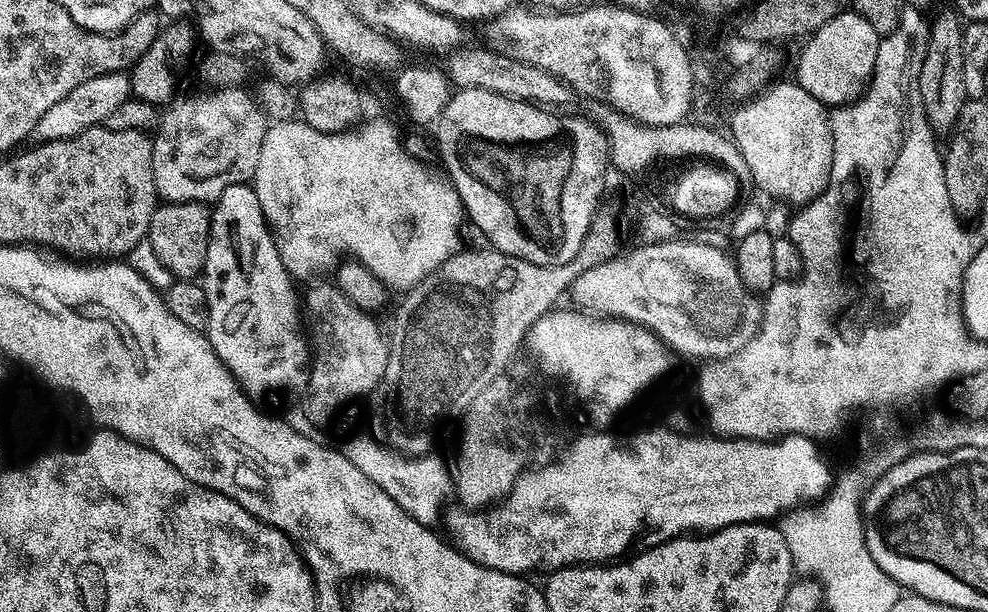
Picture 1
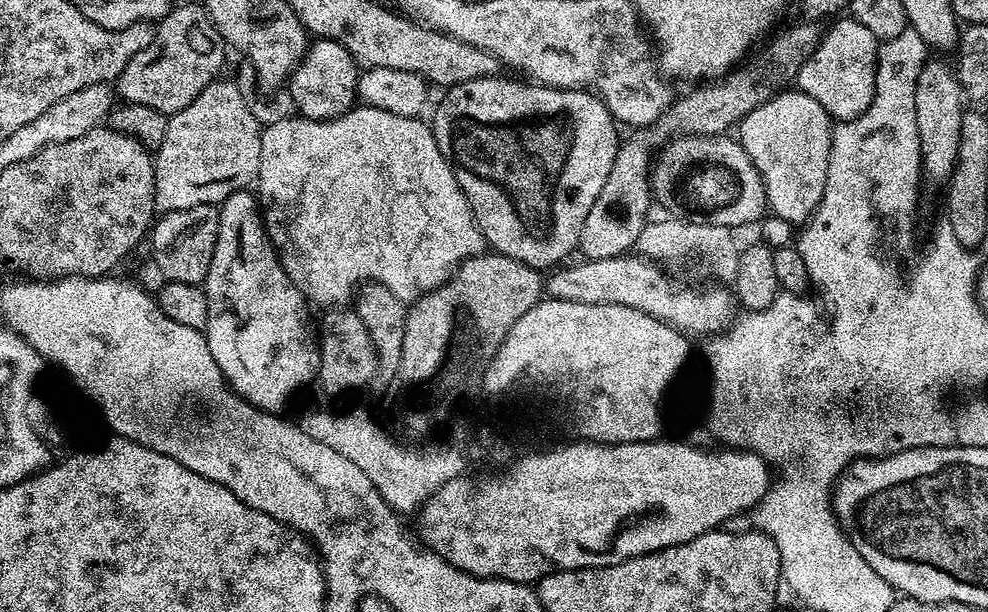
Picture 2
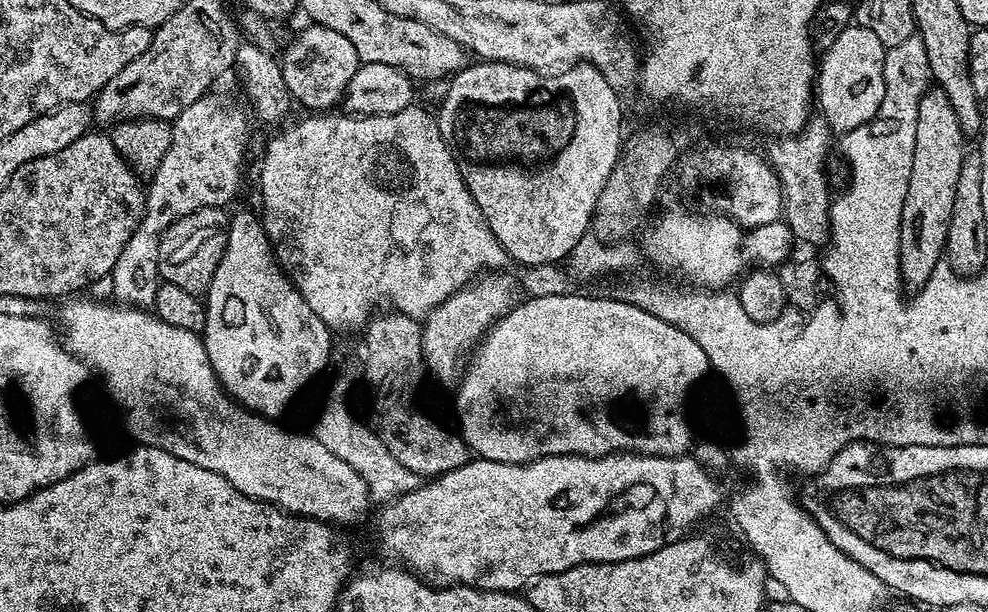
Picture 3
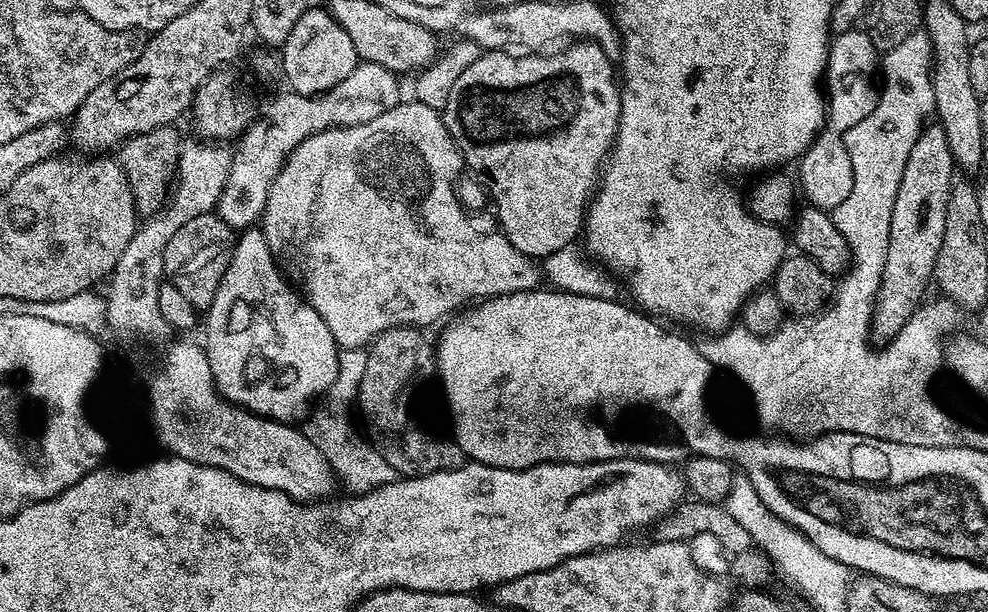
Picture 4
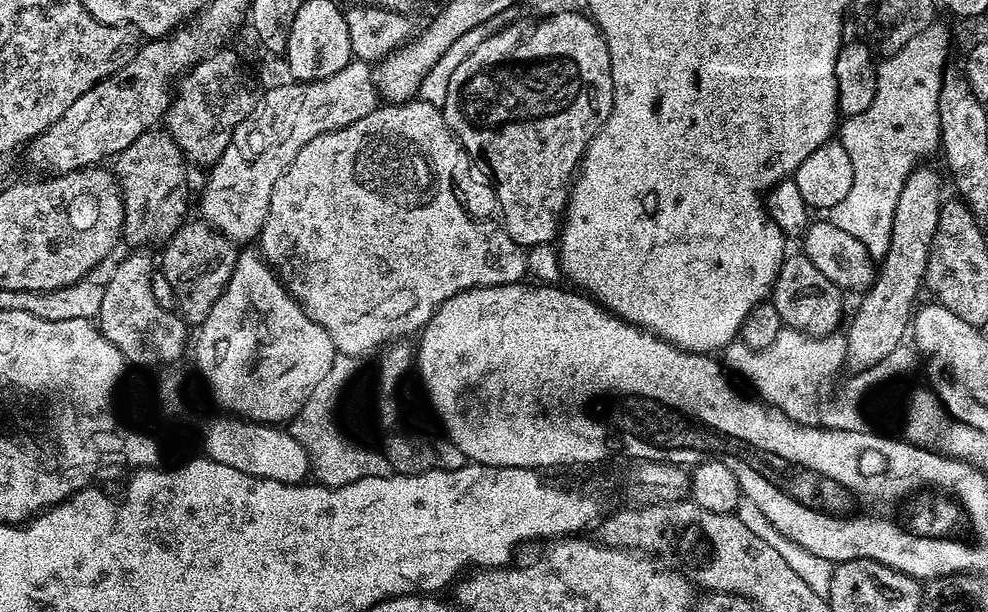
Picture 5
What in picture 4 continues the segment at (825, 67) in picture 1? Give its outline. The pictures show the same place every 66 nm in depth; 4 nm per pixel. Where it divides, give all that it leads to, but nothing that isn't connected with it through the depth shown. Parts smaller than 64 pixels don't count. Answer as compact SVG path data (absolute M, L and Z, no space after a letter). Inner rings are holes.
M855 28L846 33L837 35L829 45L828 65L825 68L824 84L826 87L826 107L825 121L819 135L811 147L801 156L798 167L800 170L796 173L798 186L801 193L807 198L805 200L811 207L820 208L831 212L846 201L854 186L854 168L850 159L849 150L846 149L844 136L851 126L856 126L862 122L863 118L869 117L874 106L880 101L881 85L878 83L878 77L882 72L882 56L874 46L874 42L868 36L867 31Z

